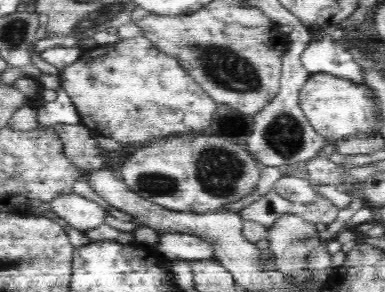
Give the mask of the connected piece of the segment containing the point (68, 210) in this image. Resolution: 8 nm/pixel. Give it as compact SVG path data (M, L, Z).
M76 193L60 194L60 197L56 197L49 204L61 222L70 224L83 232L105 223L107 216L106 210L96 202Z

